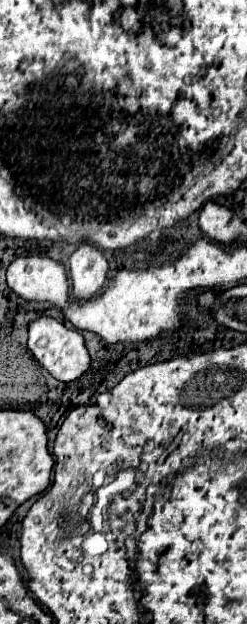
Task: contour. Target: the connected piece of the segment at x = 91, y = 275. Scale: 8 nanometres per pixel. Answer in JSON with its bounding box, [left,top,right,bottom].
[71,244,109,300]

